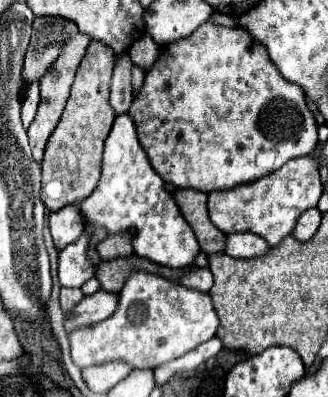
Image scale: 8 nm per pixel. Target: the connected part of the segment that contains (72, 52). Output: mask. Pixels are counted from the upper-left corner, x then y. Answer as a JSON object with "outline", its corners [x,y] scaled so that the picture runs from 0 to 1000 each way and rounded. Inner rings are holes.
{"outline":[[[235,83],[223,88],[186,123],[186,139],[174,144],[174,154],[149,169],[149,179],[125,194],[119,214],[125,214],[125,254],[119,254],[119,275],[113,275],[113,290],[107,290],[107,305],[95,310],[82,340],[88,340],[88,360],[95,360],[95,375],[101,375],[101,401],[107,406],[125,406],[131,401],[131,385],[137,385],[137,360],[149,350],[149,340],[162,335],[162,325],[174,320],[174,305],[198,275],[198,259],[210,249],[210,224],[223,214],[223,194],[229,194],[229,179],[265,128],[277,108],[277,93],[271,88],[253,88],[253,83]]]}

